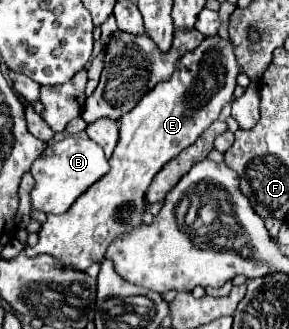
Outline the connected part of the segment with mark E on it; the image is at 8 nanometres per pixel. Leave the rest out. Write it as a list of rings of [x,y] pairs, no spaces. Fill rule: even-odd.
[[[220,35],[204,37],[202,43],[194,51],[184,53],[178,59],[178,65],[176,65],[176,71],[172,73],[172,77],[168,81],[158,83],[158,87],[154,87],[148,95],[144,95],[142,101],[118,121],[120,123],[120,141],[110,157],[110,171],[98,183],[94,183],[94,187],[90,187],[86,193],[82,193],[80,199],[74,203],[74,207],[70,207],[70,211],[66,211],[62,215],[50,215],[38,233],[40,235],[38,243],[34,247],[26,247],[26,253],[30,257],[34,257],[38,253],[48,253],[48,255],[54,255],[62,265],[78,267],[80,271],[88,269],[96,261],[102,261],[108,245],[114,239],[118,239],[142,225],[142,215],[146,213],[146,207],[148,207],[146,189],[150,187],[154,175],[168,161],[172,161],[182,149],[196,143],[196,139],[218,119],[222,107],[234,99],[236,77],[240,73],[242,73],[242,67],[236,61],[234,43],[230,41],[230,37],[228,39],[222,39]]]

